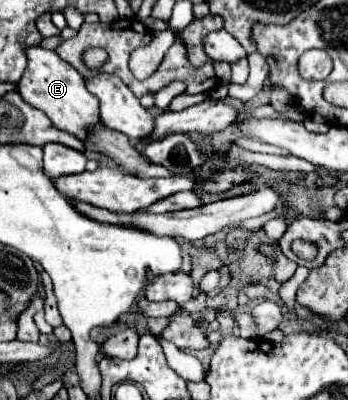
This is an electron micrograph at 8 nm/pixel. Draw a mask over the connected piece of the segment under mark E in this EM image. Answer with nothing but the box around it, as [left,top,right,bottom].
[17,46,99,140]

